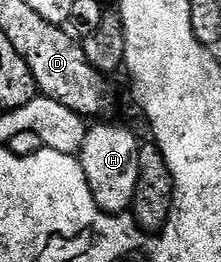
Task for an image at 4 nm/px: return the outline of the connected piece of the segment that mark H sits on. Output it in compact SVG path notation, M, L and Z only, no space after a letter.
M96 122L89 127L88 133L86 134L86 138L82 142L82 146L80 147L80 151L78 153L78 159L80 161L80 169L84 171L86 174L86 182L90 186L90 194L94 194L94 202L98 207L103 210L103 212L111 212L113 214L124 214L131 209L132 199L134 198L134 190L138 184L138 154L140 153L140 145L141 141L139 139L136 140L136 136L131 132L128 128L123 128L120 124L100 124L104 122Z

